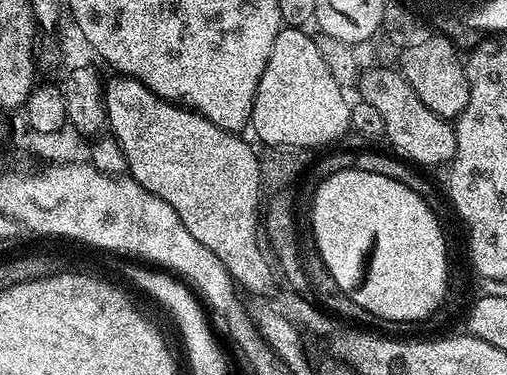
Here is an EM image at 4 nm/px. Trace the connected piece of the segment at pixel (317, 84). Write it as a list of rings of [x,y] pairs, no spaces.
[[[303,28],[280,29],[261,84],[257,84],[249,126],[264,147],[327,146],[351,130],[351,102],[321,60],[315,38],[307,33]]]

